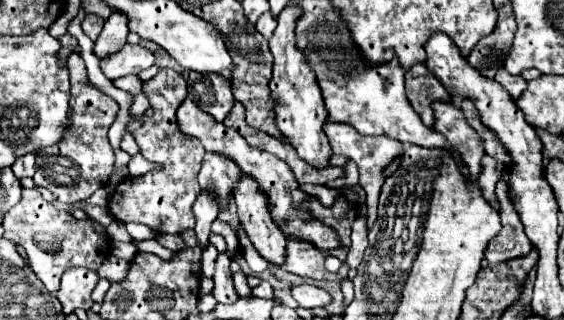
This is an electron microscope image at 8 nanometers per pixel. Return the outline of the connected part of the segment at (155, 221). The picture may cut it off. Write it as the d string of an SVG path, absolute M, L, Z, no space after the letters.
M161 68L157 75L143 84L143 92L149 96L151 108L155 114L151 118L143 118L143 126L133 132L141 154L149 160L159 164L159 170L151 170L137 178L127 178L119 184L117 192L113 192L109 200L109 212L119 222L139 222L157 234L177 234L187 228L195 228L193 216L193 202L199 194L197 172L205 154L203 144L187 136L179 130L175 122L175 110L187 98L187 80L171 68Z

